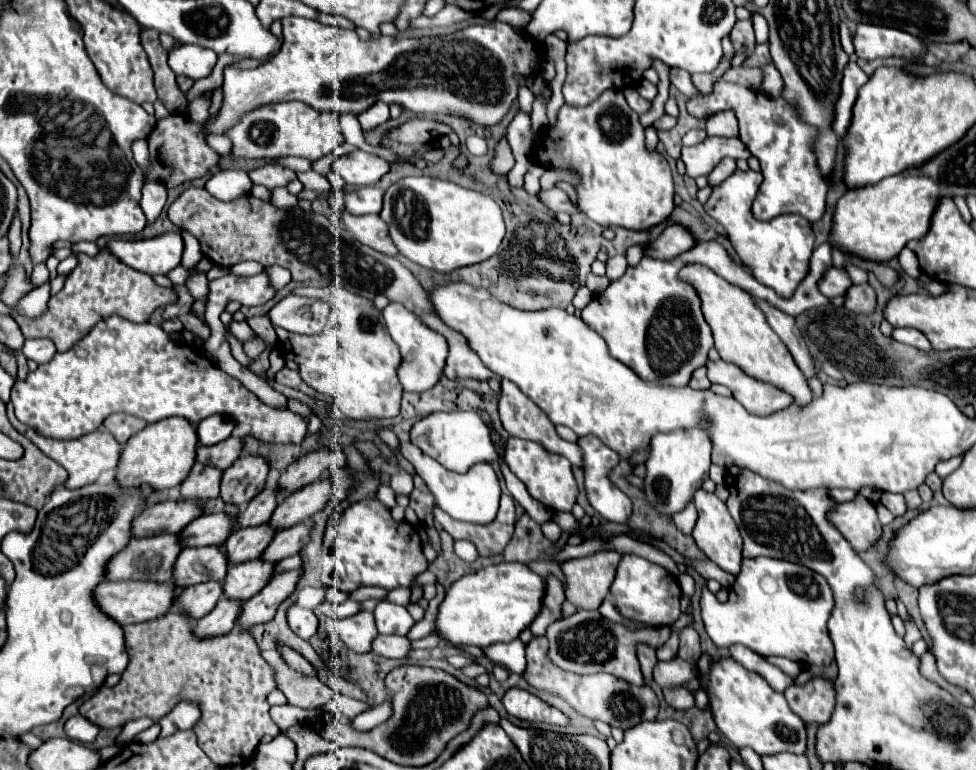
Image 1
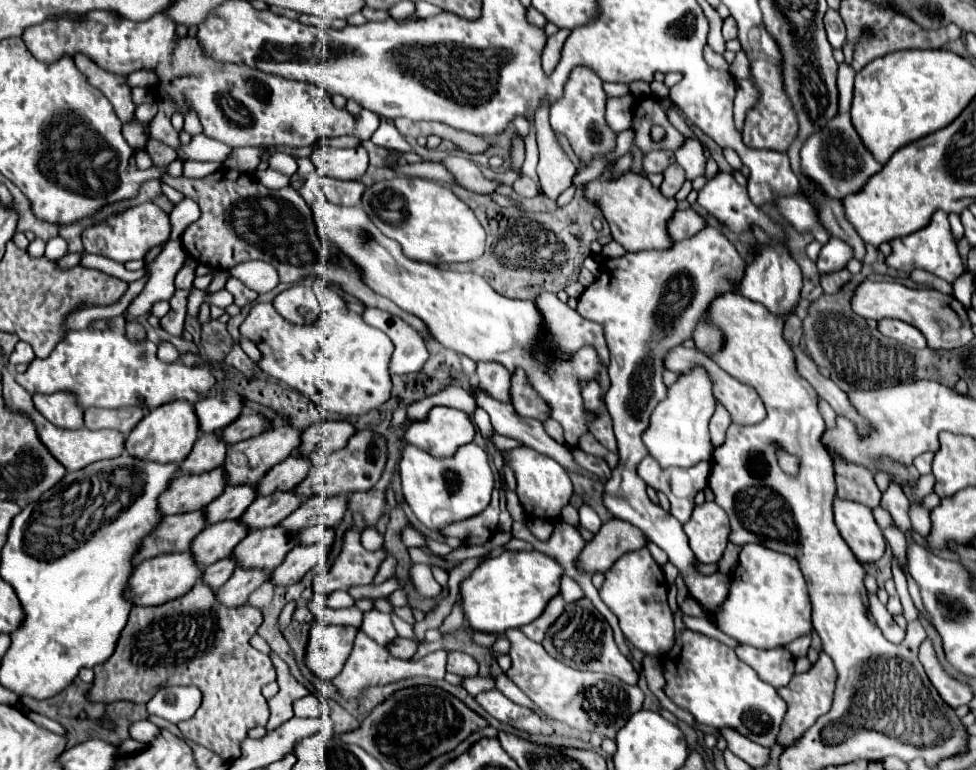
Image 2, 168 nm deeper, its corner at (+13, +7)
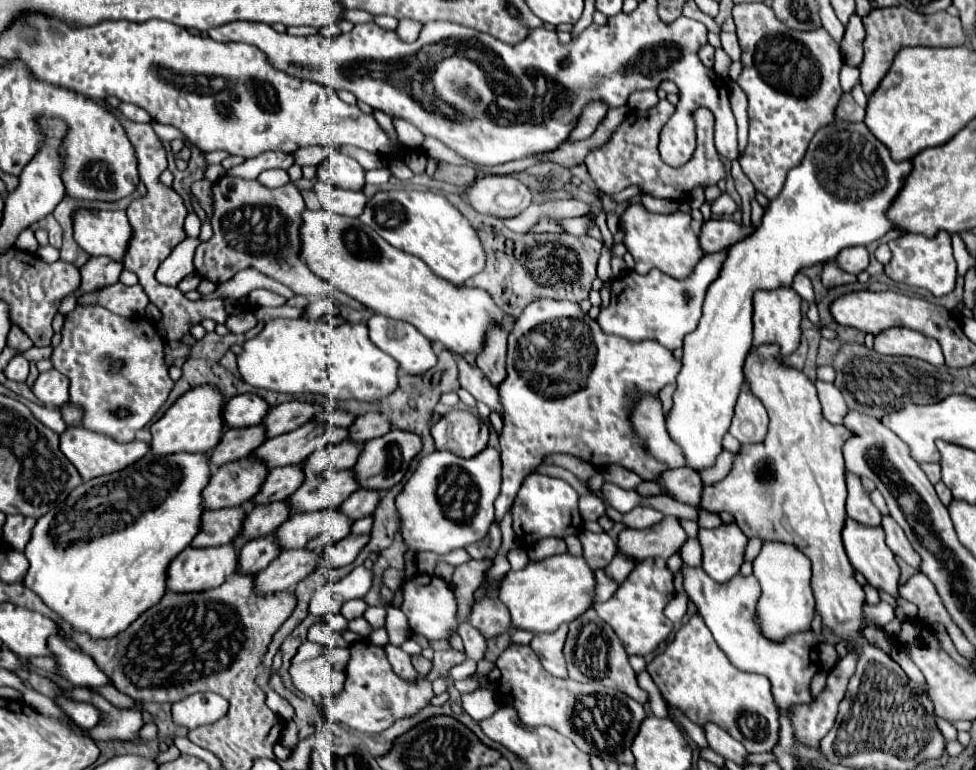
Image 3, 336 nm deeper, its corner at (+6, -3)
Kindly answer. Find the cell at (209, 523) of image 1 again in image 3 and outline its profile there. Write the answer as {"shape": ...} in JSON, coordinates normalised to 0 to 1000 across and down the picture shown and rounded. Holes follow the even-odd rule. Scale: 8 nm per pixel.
{"shape":[[[296,604],[296,606],[282,606],[276,612],[274,625],[269,627],[265,643],[259,645],[257,656],[263,653],[278,653],[278,651],[288,651],[300,643],[304,632],[313,625],[313,612],[310,604]]]}

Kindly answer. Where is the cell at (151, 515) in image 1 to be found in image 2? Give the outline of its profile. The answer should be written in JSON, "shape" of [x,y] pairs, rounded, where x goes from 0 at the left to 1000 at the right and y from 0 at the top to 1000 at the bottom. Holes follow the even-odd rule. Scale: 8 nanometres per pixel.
{"shape":[[[227,606],[215,614],[207,614],[207,617],[184,614],[174,625],[172,635],[162,645],[162,664],[170,671],[178,666],[193,666],[199,661],[209,661],[230,635],[232,630],[230,630]]]}

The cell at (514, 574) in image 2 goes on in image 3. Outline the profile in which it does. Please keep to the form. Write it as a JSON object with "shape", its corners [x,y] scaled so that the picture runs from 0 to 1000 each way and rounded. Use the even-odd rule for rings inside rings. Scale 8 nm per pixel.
{"shape":[[[585,718],[567,721],[556,729],[544,729],[534,742],[522,742],[511,760],[511,778],[522,788],[526,812],[530,817],[540,817],[546,822],[567,822],[575,809],[585,809],[597,799],[610,781],[610,747],[597,723],[587,723]]]}

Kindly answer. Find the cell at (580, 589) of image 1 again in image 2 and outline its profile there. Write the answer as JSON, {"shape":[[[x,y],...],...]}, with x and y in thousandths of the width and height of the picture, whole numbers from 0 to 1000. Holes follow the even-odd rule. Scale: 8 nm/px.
{"shape":[[[627,674],[598,708],[590,726],[590,739],[602,747],[619,744],[633,723],[660,708],[662,697],[654,684],[637,674]]]}

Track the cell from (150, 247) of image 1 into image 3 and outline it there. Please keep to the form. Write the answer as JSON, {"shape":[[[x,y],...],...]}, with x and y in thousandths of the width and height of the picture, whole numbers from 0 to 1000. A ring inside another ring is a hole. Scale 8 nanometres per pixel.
{"shape":[[[79,271],[75,277],[75,300],[79,318],[93,334],[110,331],[126,339],[134,310],[134,292],[128,274]]]}

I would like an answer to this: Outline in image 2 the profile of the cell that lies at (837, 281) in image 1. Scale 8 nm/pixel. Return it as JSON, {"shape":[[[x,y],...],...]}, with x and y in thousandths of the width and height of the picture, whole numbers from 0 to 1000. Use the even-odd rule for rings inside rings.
{"shape":[[[850,310],[838,334],[838,355],[857,355],[859,349],[865,349],[869,336],[873,336],[871,321],[861,310]]]}

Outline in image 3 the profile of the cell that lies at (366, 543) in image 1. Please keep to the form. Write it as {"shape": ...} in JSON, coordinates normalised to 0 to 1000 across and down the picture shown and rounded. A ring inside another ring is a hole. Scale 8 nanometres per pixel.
{"shape":[[[364,736],[349,755],[335,757],[331,765],[321,770],[317,796],[323,801],[333,801],[335,796],[347,796],[353,781],[370,778],[380,765],[380,749],[382,747],[378,739]]]}

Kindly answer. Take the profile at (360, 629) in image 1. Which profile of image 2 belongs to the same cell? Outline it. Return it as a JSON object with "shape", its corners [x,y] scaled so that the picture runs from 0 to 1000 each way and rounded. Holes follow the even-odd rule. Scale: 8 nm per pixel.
{"shape":[[[326,809],[318,819],[314,840],[314,864],[332,884],[340,884],[348,877],[367,817],[361,812],[336,812]]]}

